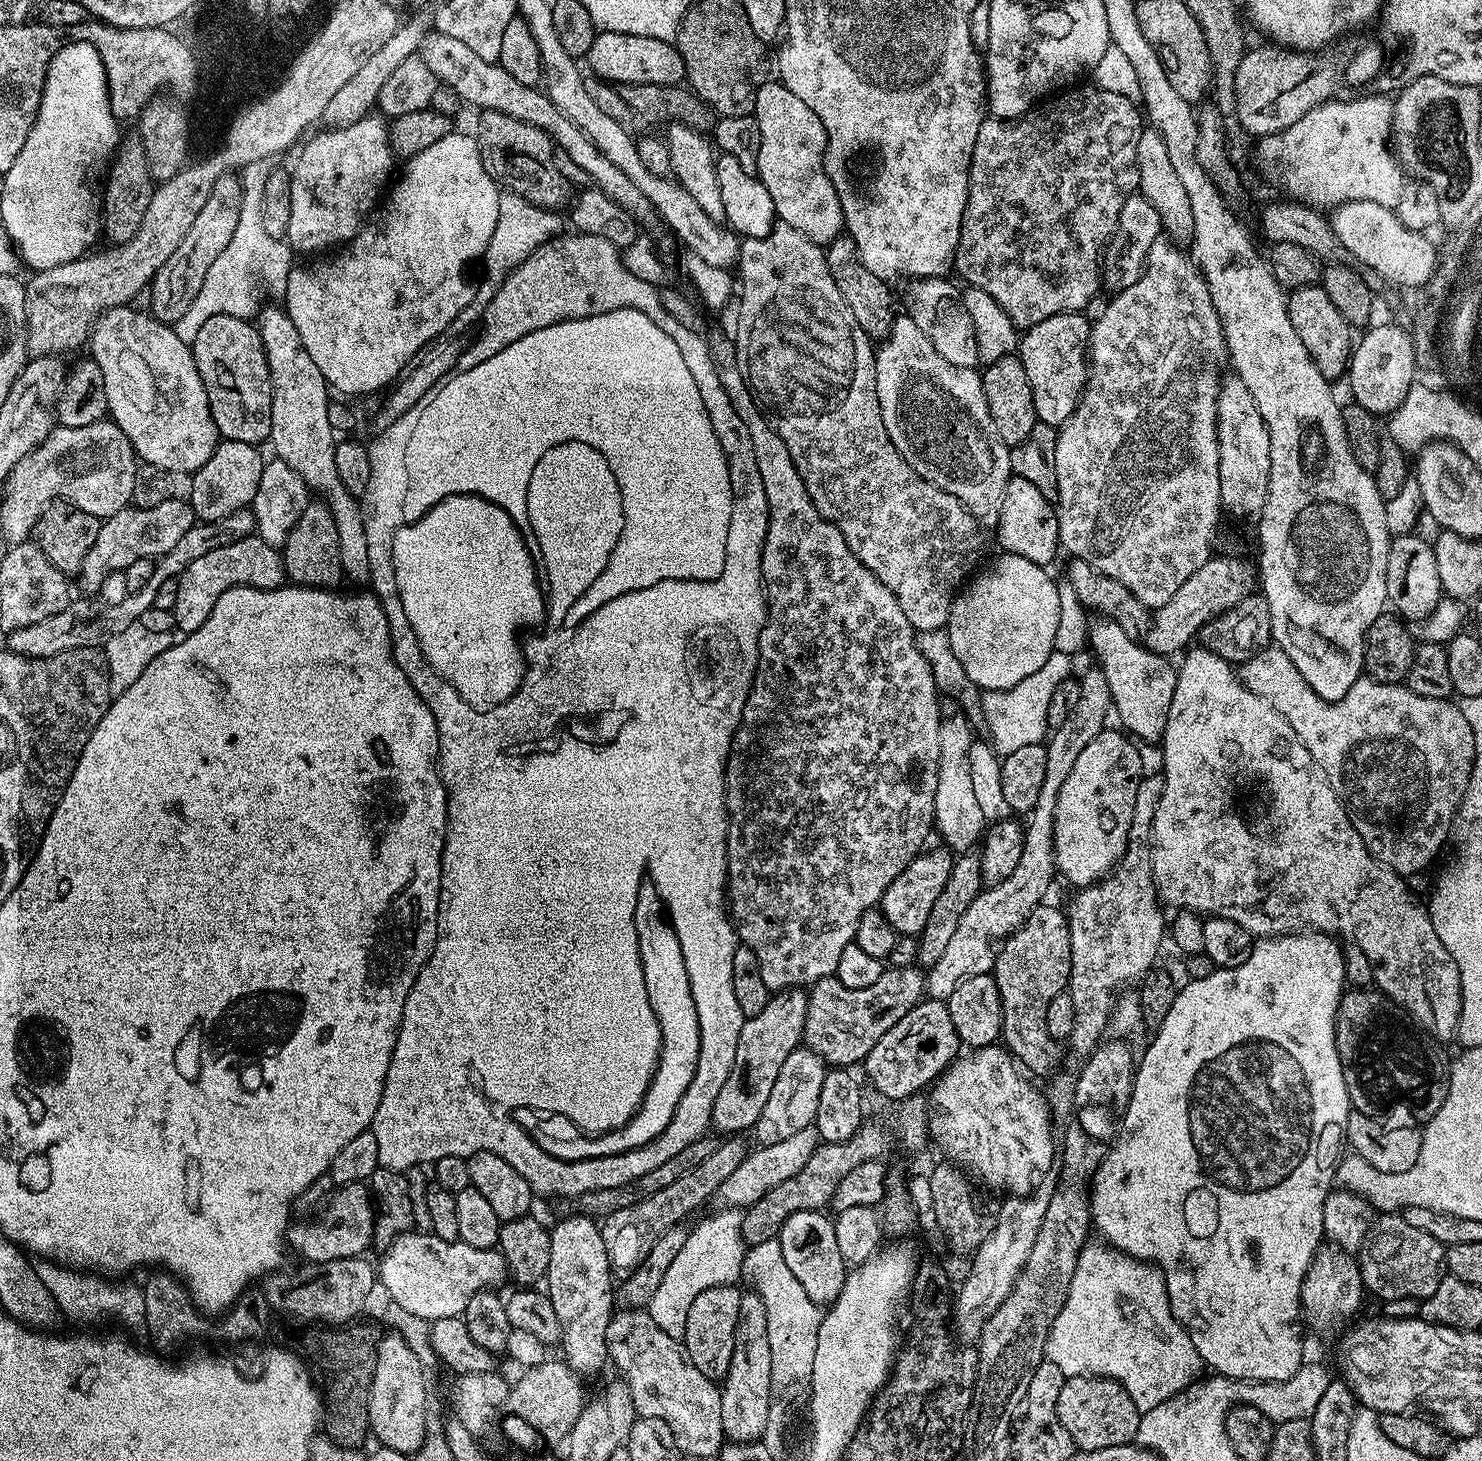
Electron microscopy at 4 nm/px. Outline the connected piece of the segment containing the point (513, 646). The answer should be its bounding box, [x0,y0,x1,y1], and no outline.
[392,496,545,710]

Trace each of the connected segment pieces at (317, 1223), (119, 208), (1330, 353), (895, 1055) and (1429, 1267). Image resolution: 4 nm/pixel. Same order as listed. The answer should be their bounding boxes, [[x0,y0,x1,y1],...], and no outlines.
[[286,1183,378,1260],[102,135,154,245],[1287,284,1354,382],[862,998,961,1102],[1358,1214,1446,1302]]

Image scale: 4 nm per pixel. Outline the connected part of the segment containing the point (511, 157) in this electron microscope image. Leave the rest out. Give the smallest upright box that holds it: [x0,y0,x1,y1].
[474,111,573,210]

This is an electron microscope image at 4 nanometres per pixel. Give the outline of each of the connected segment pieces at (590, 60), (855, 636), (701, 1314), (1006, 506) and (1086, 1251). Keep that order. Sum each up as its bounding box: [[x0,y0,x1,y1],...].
[[586,31,686,86],[706,330,942,990],[682,1284,741,1382],[994,476,1060,565],[1044,1243,1202,1414]]

